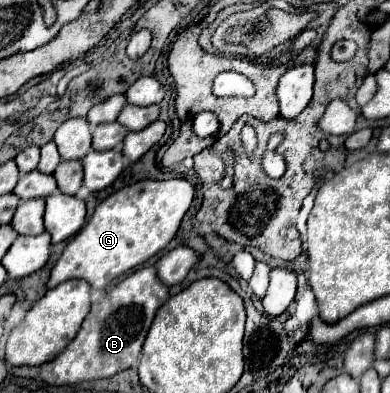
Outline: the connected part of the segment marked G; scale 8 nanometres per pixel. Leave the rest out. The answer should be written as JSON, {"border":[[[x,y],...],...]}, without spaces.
{"border":[[[186,179],[168,181],[138,181],[108,195],[92,213],[90,221],[64,247],[54,265],[48,289],[68,281],[86,279],[92,289],[104,289],[118,275],[134,269],[160,253],[176,235],[184,213],[194,197],[194,189]]]}

